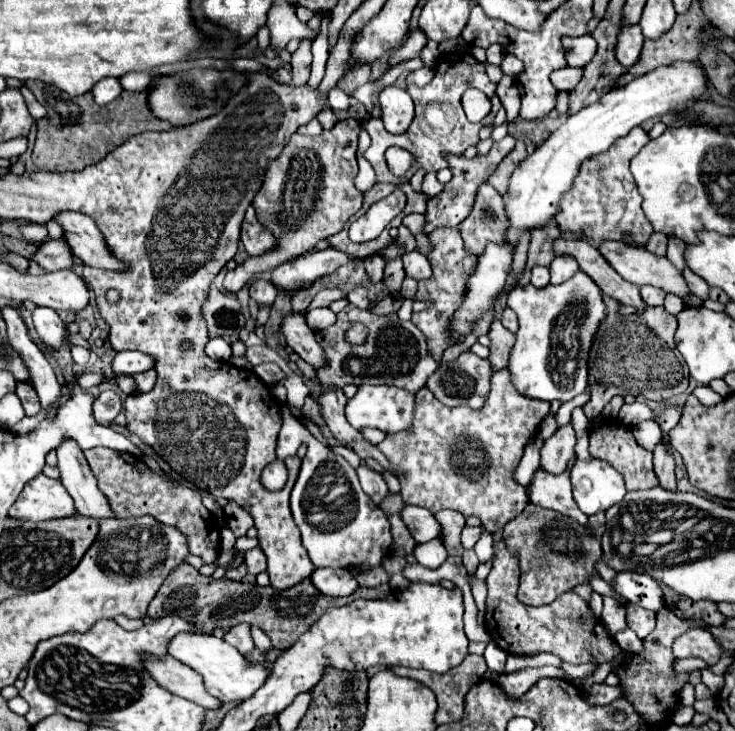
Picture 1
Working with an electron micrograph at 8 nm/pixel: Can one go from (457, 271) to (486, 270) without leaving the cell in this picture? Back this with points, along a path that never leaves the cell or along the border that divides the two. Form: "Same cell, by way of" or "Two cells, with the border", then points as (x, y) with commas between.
Two cells, with the border (451, 326), (467, 292), (468, 274), (471, 274), (472, 270), (476, 268), (478, 258)

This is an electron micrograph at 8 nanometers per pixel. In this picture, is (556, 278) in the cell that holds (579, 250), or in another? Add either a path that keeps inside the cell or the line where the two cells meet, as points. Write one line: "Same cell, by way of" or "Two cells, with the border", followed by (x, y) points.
Two cells, with the border (554, 256), (568, 255), (573, 257), (573, 259), (575, 259), (575, 261), (577, 261), (577, 263), (579, 264), (580, 270)

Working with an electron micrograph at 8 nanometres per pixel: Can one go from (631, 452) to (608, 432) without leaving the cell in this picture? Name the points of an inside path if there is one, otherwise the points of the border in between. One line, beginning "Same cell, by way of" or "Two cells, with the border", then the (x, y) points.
Same cell, by way of (625, 444), (614, 442)

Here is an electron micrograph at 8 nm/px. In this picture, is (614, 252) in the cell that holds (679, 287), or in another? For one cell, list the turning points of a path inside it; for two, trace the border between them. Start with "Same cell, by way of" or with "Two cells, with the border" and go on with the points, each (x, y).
Same cell, by way of (625, 269)

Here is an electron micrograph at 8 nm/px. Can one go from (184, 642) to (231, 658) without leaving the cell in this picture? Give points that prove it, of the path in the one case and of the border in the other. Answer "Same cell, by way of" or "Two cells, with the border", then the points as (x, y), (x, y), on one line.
Same cell, by way of (208, 655)

